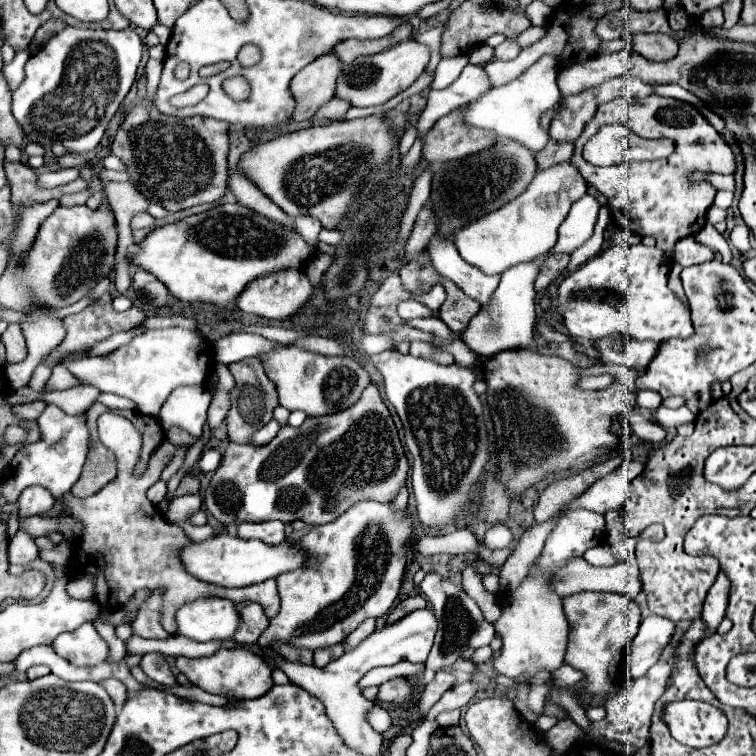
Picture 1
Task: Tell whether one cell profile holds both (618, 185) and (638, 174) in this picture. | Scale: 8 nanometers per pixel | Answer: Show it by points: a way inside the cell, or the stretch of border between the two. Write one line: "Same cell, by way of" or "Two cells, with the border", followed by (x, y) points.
Same cell, by way of (620, 185)

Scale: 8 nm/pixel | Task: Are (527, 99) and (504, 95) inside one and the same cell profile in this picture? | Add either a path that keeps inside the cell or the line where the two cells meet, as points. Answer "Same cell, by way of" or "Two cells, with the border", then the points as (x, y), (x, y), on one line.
Same cell, by way of (517, 95)

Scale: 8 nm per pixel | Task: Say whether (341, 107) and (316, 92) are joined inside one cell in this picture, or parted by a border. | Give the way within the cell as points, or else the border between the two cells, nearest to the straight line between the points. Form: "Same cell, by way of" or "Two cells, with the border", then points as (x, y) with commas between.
Two cells, with the border (310, 121), (310, 119), (318, 111), (320, 111), (320, 109), (325, 104), (328, 104), (334, 97)

